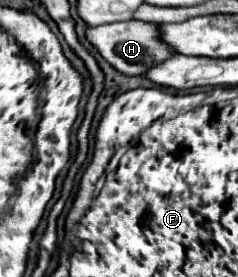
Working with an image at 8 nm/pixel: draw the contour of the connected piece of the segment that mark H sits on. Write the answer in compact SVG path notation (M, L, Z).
M127 20L127 22L113 22L113 24L103 24L95 28L87 28L85 36L87 40L97 48L97 52L121 74L127 76L139 76L151 66L167 60L173 56L173 50L159 40L159 26L157 24L147 24L139 20Z

